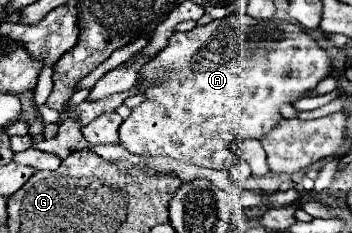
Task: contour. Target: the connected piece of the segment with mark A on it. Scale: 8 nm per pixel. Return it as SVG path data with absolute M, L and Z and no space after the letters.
M227 16L225 20L213 20L211 24L207 26L195 26L191 32L177 32L169 38L169 44L165 50L161 50L155 60L151 60L149 64L145 64L141 68L139 74L145 74L153 80L159 80L157 86L151 86L145 94L147 94L147 100L143 104L139 104L137 108L133 108L131 116L121 124L119 128L119 138L121 138L121 146L125 144L125 148L133 154L143 154L143 156L169 156L169 158L177 158L177 160L183 160L187 164L195 164L195 166L201 166L201 168L215 168L215 170L229 170L237 158L233 156L231 152L231 144L235 140L257 139L261 136L265 136L271 128L275 128L277 122L281 122L281 114L279 114L279 106L281 104L293 104L301 98L303 92L315 88L323 78L327 78L331 74L331 60L327 56L325 50L321 50L307 34L305 30L301 30L299 26L293 26L289 22L255 22L255 24L235 24L233 18L237 16Z

